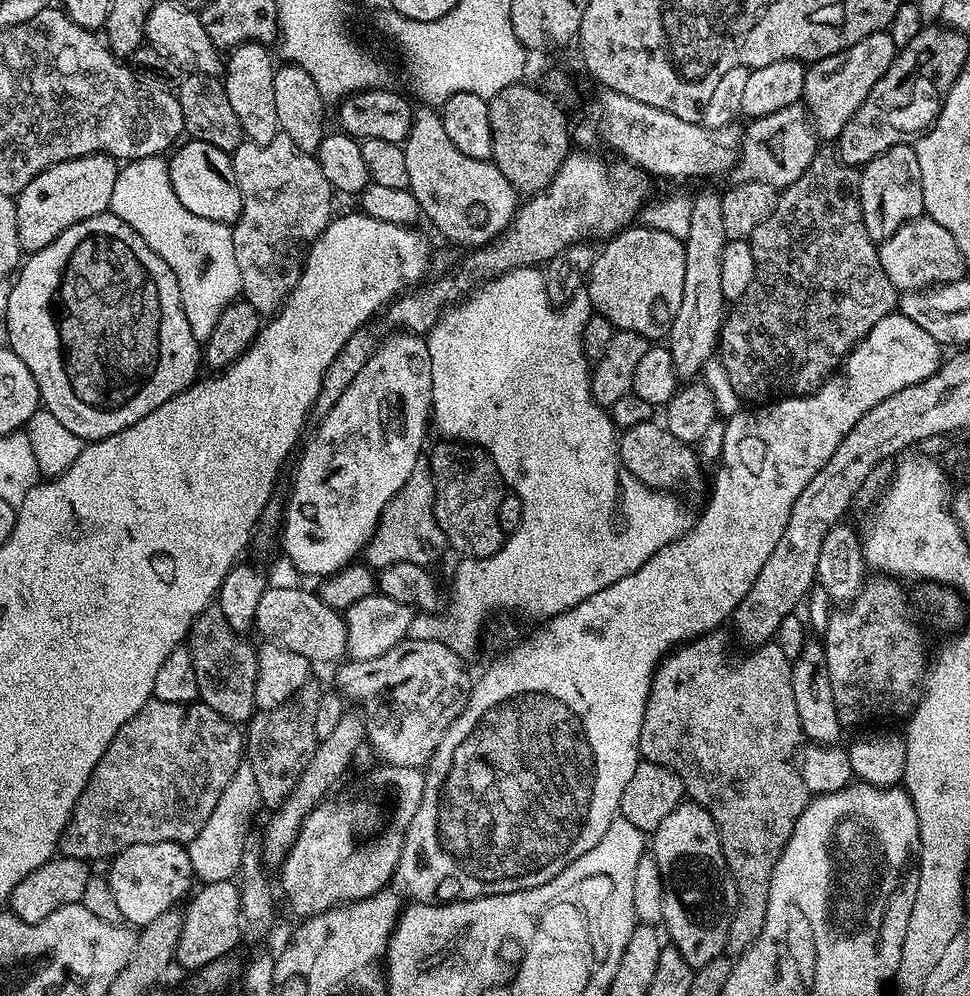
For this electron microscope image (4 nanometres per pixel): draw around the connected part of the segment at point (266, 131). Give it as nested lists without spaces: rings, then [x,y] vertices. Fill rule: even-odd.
[[[248,41],[231,49],[224,64],[222,79],[230,106],[238,114],[245,137],[253,144],[266,145],[280,134],[278,110],[275,107],[274,78],[275,62],[265,45]]]

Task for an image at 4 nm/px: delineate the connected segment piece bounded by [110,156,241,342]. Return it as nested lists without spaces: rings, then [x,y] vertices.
[[[164,156],[130,160],[120,168],[118,182],[114,182],[110,212],[130,225],[146,242],[146,246],[150,246],[150,250],[154,250],[154,254],[158,254],[158,258],[162,258],[162,262],[174,270],[174,278],[178,278],[182,310],[186,314],[186,322],[190,322],[190,334],[194,334],[194,338],[201,342],[208,340],[214,326],[218,326],[218,318],[222,318],[222,310],[226,310],[226,306],[230,306],[241,295],[231,227],[210,218],[198,218],[198,214],[190,214],[190,210],[182,206],[178,194],[174,194],[168,173],[168,160]]]

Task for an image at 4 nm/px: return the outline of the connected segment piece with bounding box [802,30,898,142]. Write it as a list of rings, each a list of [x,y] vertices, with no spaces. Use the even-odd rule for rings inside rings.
[[[885,30],[862,38],[862,42],[854,42],[854,46],[838,54],[830,54],[830,58],[822,58],[807,65],[802,100],[821,141],[832,142],[842,134],[842,126],[846,126],[846,122],[854,118],[854,110],[866,102],[866,94],[874,90],[874,82],[878,82],[878,78],[890,70],[897,51],[896,44]]]

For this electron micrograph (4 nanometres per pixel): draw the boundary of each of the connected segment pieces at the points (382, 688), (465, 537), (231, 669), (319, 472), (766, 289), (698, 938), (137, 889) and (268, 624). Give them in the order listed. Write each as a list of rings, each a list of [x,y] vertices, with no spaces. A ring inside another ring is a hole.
[[[405,638],[401,644],[386,650],[386,654],[378,658],[349,659],[341,663],[335,669],[334,688],[345,701],[357,700],[361,704],[359,707],[366,721],[367,743],[372,743],[373,750],[384,759],[381,761],[385,765],[423,769],[434,754],[438,742],[442,742],[442,734],[446,734],[448,725],[466,706],[468,695],[472,692],[474,680],[468,677],[468,668],[464,664],[467,664],[465,657],[450,650],[450,646],[442,642]]]
[[[440,442],[432,448],[432,457],[426,460],[432,472],[432,480],[436,483],[436,497],[434,498],[434,518],[438,526],[442,526],[442,534],[449,545],[464,552],[465,557],[481,560],[492,556],[502,547],[506,539],[506,532],[500,529],[500,508],[504,504],[505,482],[498,466],[492,457],[482,448],[474,444],[463,442]]]
[[[213,602],[208,605],[188,631],[186,647],[190,658],[194,658],[194,671],[198,678],[199,699],[210,710],[218,710],[222,718],[233,720],[237,726],[252,719],[257,711],[254,702],[254,688],[258,682],[257,649],[247,644],[247,639],[238,635],[226,622],[220,605]]]
[[[400,330],[396,332],[397,336],[392,336],[389,340],[381,339],[376,352],[366,362],[358,376],[354,378],[354,382],[346,387],[346,392],[342,394],[338,402],[335,402],[333,409],[326,413],[319,421],[320,429],[316,432],[312,444],[305,443],[303,445],[304,453],[300,456],[300,461],[296,464],[296,473],[292,476],[292,489],[288,492],[288,504],[282,508],[282,527],[279,529],[278,537],[284,543],[282,548],[283,555],[290,558],[290,562],[294,562],[294,566],[299,570],[301,577],[320,576],[319,578],[327,578],[335,575],[348,567],[363,553],[368,547],[370,538],[376,532],[378,522],[382,518],[382,514],[386,510],[386,506],[394,498],[394,494],[398,494],[398,490],[402,490],[402,486],[406,486],[406,478],[410,478],[410,470],[414,470],[414,466],[421,463],[422,456],[420,451],[424,448],[424,431],[430,428],[430,413],[432,411],[432,379],[430,378],[430,350],[428,349],[427,339],[423,335],[416,335],[414,332]]]
[[[817,154],[810,162],[808,169],[802,174],[802,178],[798,178],[798,182],[794,182],[777,195],[774,214],[770,214],[770,218],[766,218],[766,222],[760,223],[752,231],[750,243],[754,254],[756,273],[750,286],[746,286],[746,294],[742,294],[742,298],[727,309],[724,325],[720,328],[718,358],[722,362],[722,366],[726,366],[726,374],[734,386],[734,390],[738,390],[738,394],[745,401],[760,402],[765,398],[808,396],[811,392],[817,392],[824,385],[824,381],[839,369],[844,357],[861,340],[866,338],[866,334],[870,334],[870,330],[874,326],[878,326],[878,322],[882,322],[882,318],[886,318],[898,308],[898,291],[890,278],[886,276],[882,262],[879,261],[877,241],[872,240],[870,234],[866,234],[866,222],[862,222],[860,172],[853,165],[842,163],[835,155]]]
[[[681,802],[662,822],[662,826],[651,833],[650,855],[658,862],[658,870],[662,874],[662,928],[666,936],[668,931],[668,936],[672,939],[669,940],[671,947],[680,951],[682,958],[686,958],[686,962],[694,970],[725,955],[728,947],[728,921],[736,910],[736,887],[722,854],[722,842],[718,838],[718,826],[714,818],[710,818],[701,804]]]
[[[150,842],[126,846],[126,850],[111,857],[108,866],[106,879],[110,891],[118,902],[118,910],[122,910],[122,918],[132,926],[143,926],[158,918],[158,914],[166,914],[166,910],[177,907],[179,900],[183,901],[194,888],[190,854],[183,844]]]
[[[268,588],[258,602],[255,631],[260,631],[265,641],[281,644],[286,650],[294,650],[294,654],[302,654],[302,658],[313,665],[335,665],[345,659],[348,651],[346,622],[335,607],[327,605],[315,591],[307,592],[306,588]]]

